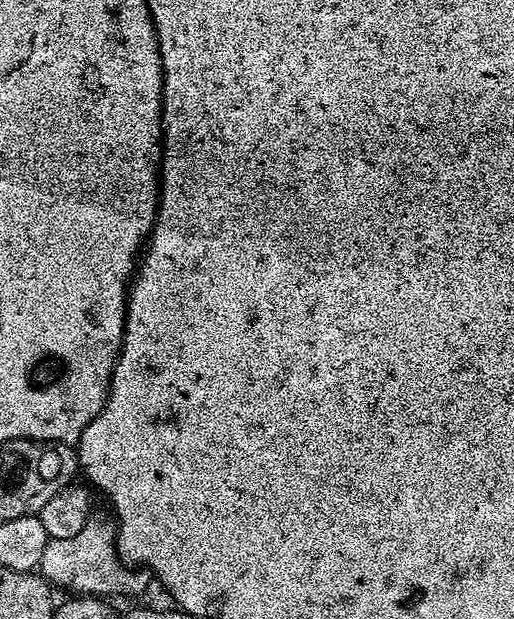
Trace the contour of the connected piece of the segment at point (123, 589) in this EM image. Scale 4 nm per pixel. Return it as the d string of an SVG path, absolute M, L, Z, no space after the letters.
M91 519L73 538L48 543L39 560L38 572L52 586L71 589L67 591L75 595L102 595L107 599L115 599L118 593L141 592L147 585L148 574L125 567L120 561L115 551L117 529L108 521Z

